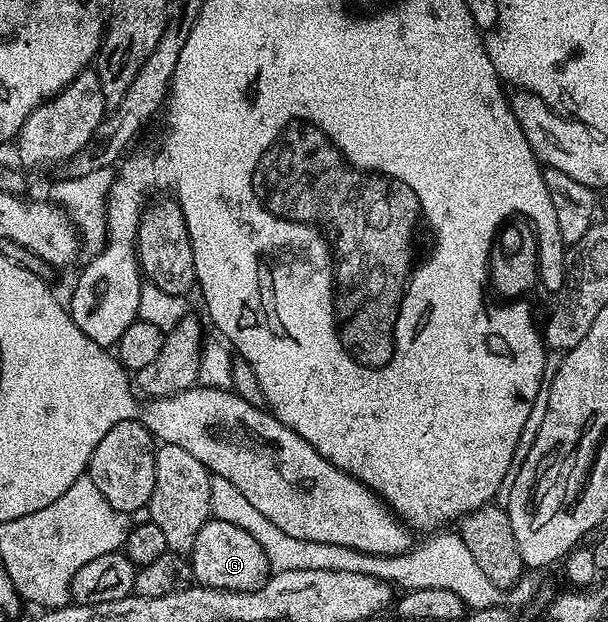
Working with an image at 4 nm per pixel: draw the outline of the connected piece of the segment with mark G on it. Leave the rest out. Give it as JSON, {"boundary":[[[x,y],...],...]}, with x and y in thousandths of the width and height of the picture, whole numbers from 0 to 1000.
{"boundary":[[[352,831],[331,844],[331,850],[324,850],[324,870],[317,870],[311,897],[319,936],[331,944],[421,950],[429,947],[429,941],[436,941],[436,934],[449,923],[442,895],[436,895],[436,883],[423,876],[416,862],[403,857],[403,850],[390,850],[390,844],[377,844],[377,838]]]}

